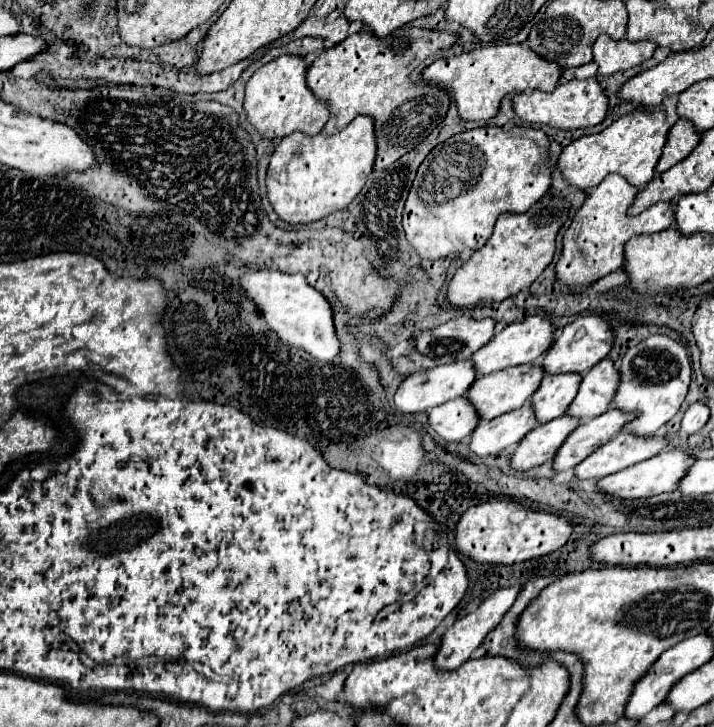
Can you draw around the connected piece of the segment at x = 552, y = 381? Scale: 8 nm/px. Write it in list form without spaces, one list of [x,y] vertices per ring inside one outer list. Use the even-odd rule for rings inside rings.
[[[561,373],[561,375],[545,375],[541,387],[531,399],[535,409],[535,417],[539,423],[547,423],[565,415],[571,401],[577,395],[577,387],[581,385],[583,375],[577,373]]]

